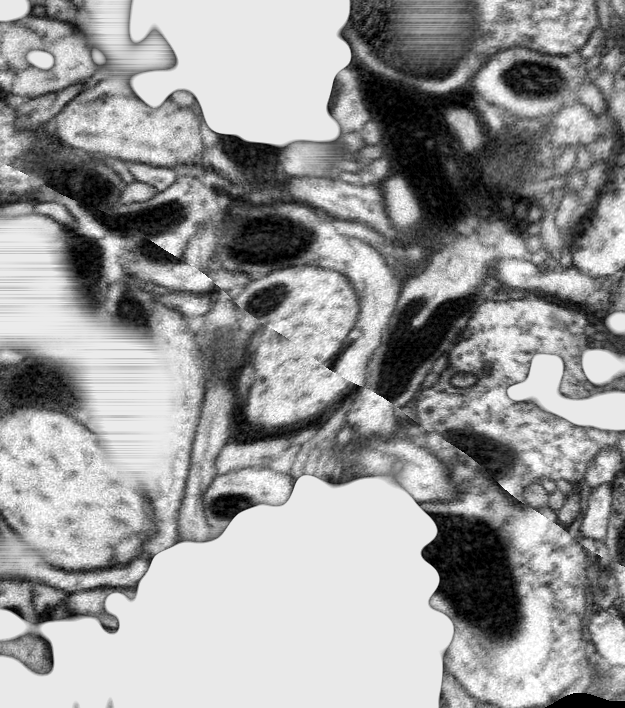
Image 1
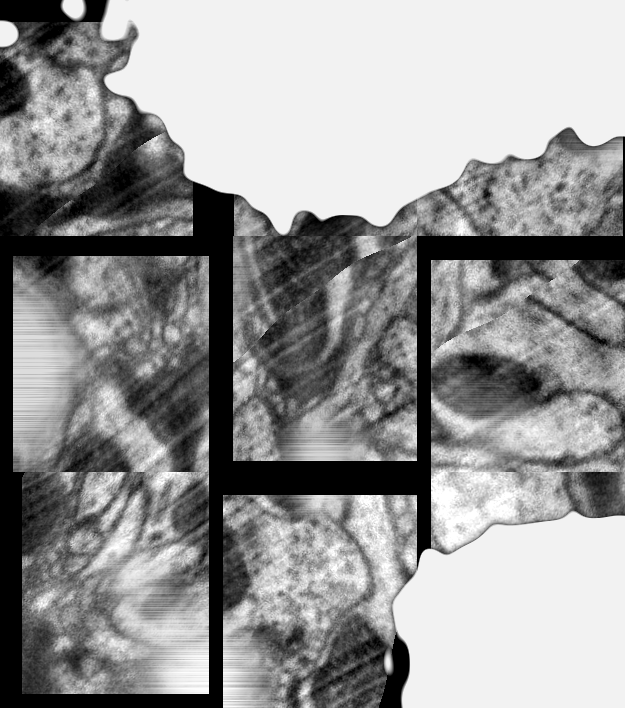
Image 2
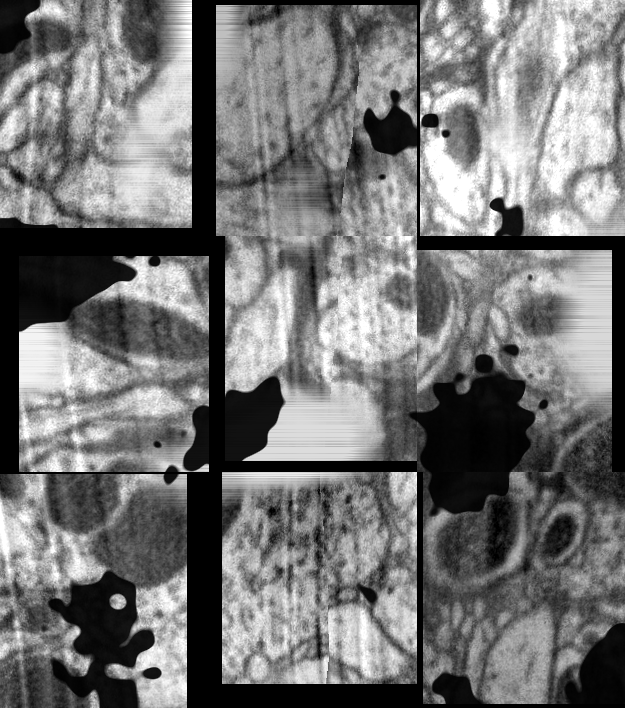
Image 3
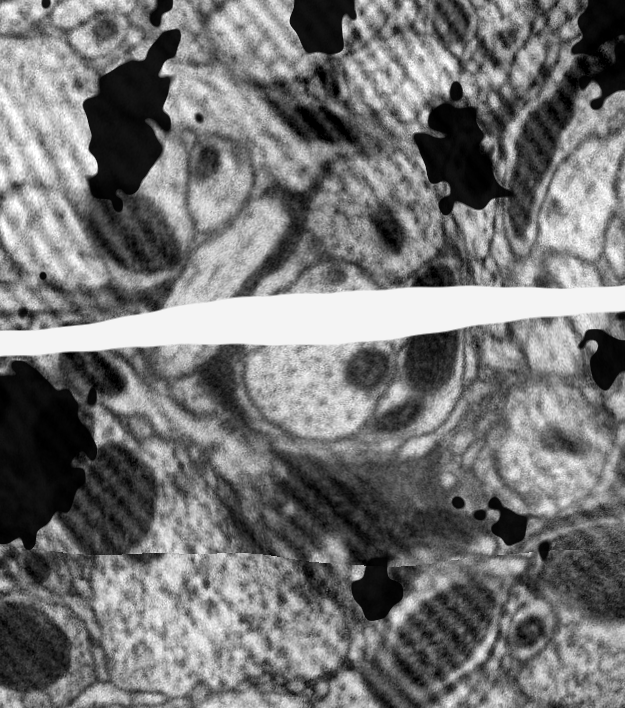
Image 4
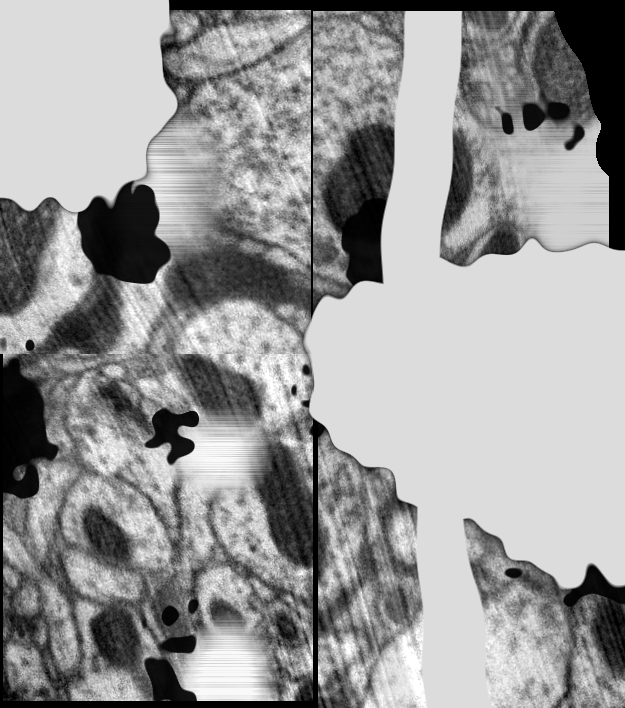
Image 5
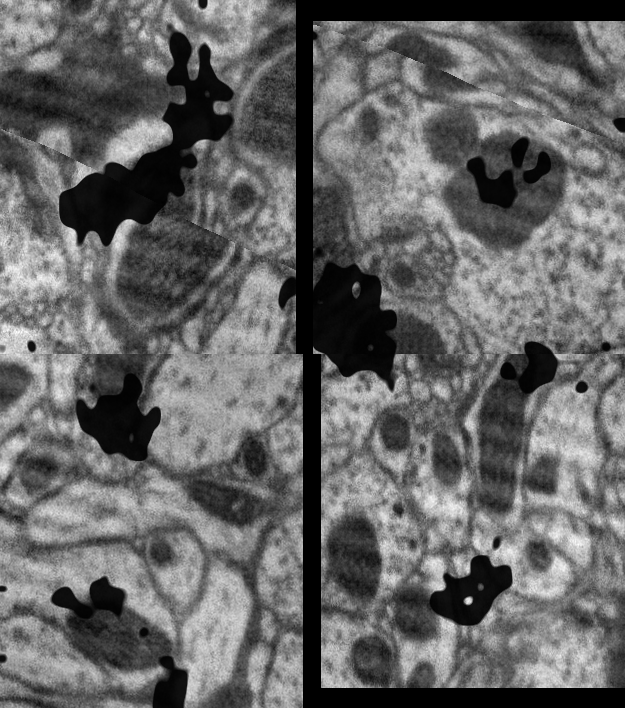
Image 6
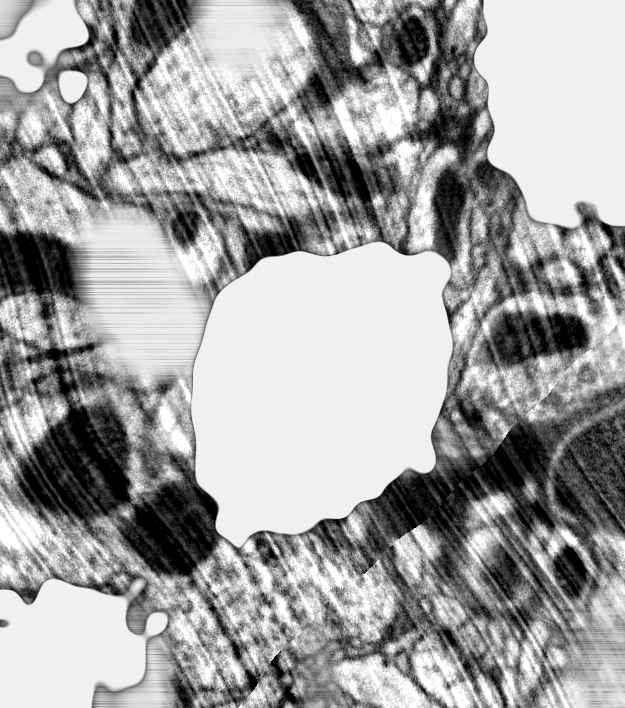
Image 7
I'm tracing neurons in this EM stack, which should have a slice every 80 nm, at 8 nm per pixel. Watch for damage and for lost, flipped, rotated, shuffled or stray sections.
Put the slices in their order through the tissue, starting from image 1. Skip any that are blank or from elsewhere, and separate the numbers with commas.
1, 7, 3, 4, 6, 2, 5

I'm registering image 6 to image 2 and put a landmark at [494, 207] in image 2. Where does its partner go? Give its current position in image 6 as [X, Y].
[547, 332]

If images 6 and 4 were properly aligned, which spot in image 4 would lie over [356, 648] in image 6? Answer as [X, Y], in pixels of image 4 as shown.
[359, 358]

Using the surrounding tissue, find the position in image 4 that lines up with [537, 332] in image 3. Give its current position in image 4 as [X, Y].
[535, 449]

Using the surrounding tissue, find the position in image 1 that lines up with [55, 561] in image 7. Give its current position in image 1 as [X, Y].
[553, 584]

